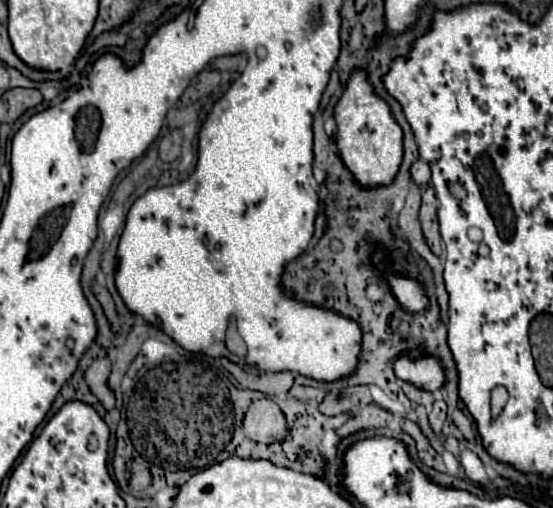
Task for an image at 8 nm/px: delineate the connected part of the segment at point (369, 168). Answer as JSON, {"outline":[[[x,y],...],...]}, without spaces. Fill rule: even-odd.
{"outline":[[[355,72],[355,76],[347,80],[347,88],[337,102],[333,116],[337,122],[333,140],[339,150],[339,158],[353,174],[355,182],[363,188],[389,186],[403,162],[403,130],[395,122],[389,104],[373,92],[371,84],[367,84],[367,76],[363,76],[363,72]]]}

